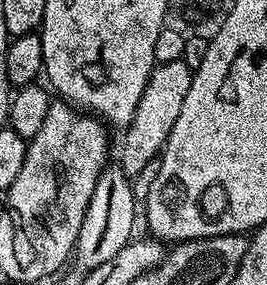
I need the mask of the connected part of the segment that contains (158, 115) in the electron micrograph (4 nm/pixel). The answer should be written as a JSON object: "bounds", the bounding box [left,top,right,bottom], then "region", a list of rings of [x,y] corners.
{"bounds":[120,57,194,177],"region":[[[174,57],[167,63],[159,62],[148,77],[148,85],[140,97],[140,105],[136,107],[136,117],[129,127],[125,128],[126,144],[122,147],[120,166],[125,175],[137,177],[140,169],[148,165],[148,161],[158,159],[162,154],[168,137],[172,133],[172,125],[176,125],[176,117],[180,117],[180,108],[184,105],[184,97],[188,97],[188,89],[194,80],[192,68],[183,63],[181,58]]]}

